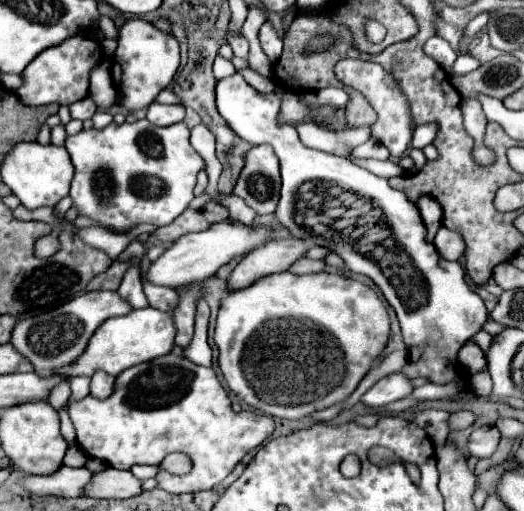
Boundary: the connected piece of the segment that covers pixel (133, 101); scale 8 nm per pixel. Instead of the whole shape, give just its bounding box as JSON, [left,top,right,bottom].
[112,18,180,112]

